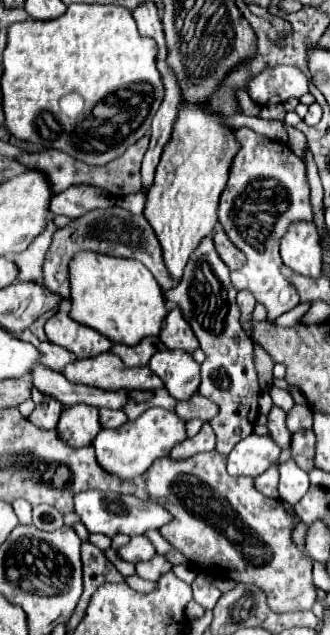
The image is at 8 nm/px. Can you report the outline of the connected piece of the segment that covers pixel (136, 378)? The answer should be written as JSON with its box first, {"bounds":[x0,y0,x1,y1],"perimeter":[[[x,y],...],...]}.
{"bounds":[62,353,162,389],"perimeter":[[[102,353],[90,359],[76,359],[80,363],[68,363],[62,375],[78,385],[90,385],[98,389],[160,389],[162,381],[148,367],[130,369],[114,353]]]}

